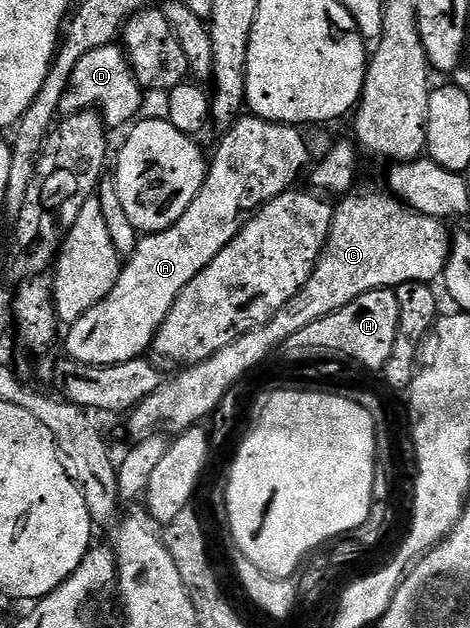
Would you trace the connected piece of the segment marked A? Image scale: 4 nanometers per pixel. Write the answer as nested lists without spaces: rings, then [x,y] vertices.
[[[256,116],[245,117],[238,117],[222,133],[225,135],[222,136],[217,151],[211,154],[205,183],[199,196],[191,200],[191,208],[187,208],[187,212],[183,212],[183,216],[179,216],[179,220],[171,228],[158,234],[144,235],[138,241],[135,252],[128,255],[127,261],[122,265],[121,275],[112,292],[68,327],[65,350],[72,361],[82,362],[85,366],[114,366],[142,357],[152,347],[157,329],[171,312],[183,288],[187,288],[187,284],[191,284],[191,280],[195,280],[195,276],[199,276],[199,272],[203,272],[203,268],[207,268],[207,264],[211,264],[211,260],[215,260],[215,256],[219,256],[219,252],[223,252],[223,248],[227,248],[227,244],[235,240],[247,216],[256,214],[275,196],[294,189],[296,182],[293,181],[300,176],[305,165],[310,165],[309,146],[301,135],[304,133],[295,126],[269,122]]]

